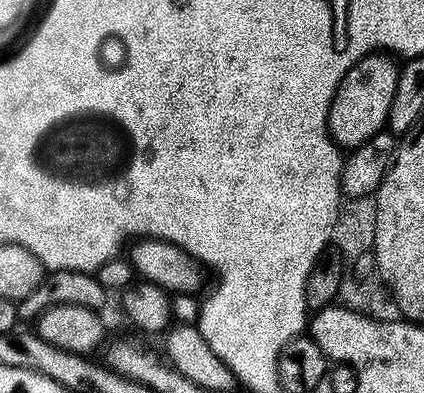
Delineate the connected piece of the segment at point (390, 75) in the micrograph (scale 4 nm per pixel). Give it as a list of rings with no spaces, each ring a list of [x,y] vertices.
[[[369,53],[363,55],[342,77],[328,114],[328,129],[341,148],[362,146],[385,130],[390,101],[394,101],[394,89],[398,89],[400,69],[401,64],[391,54]]]

